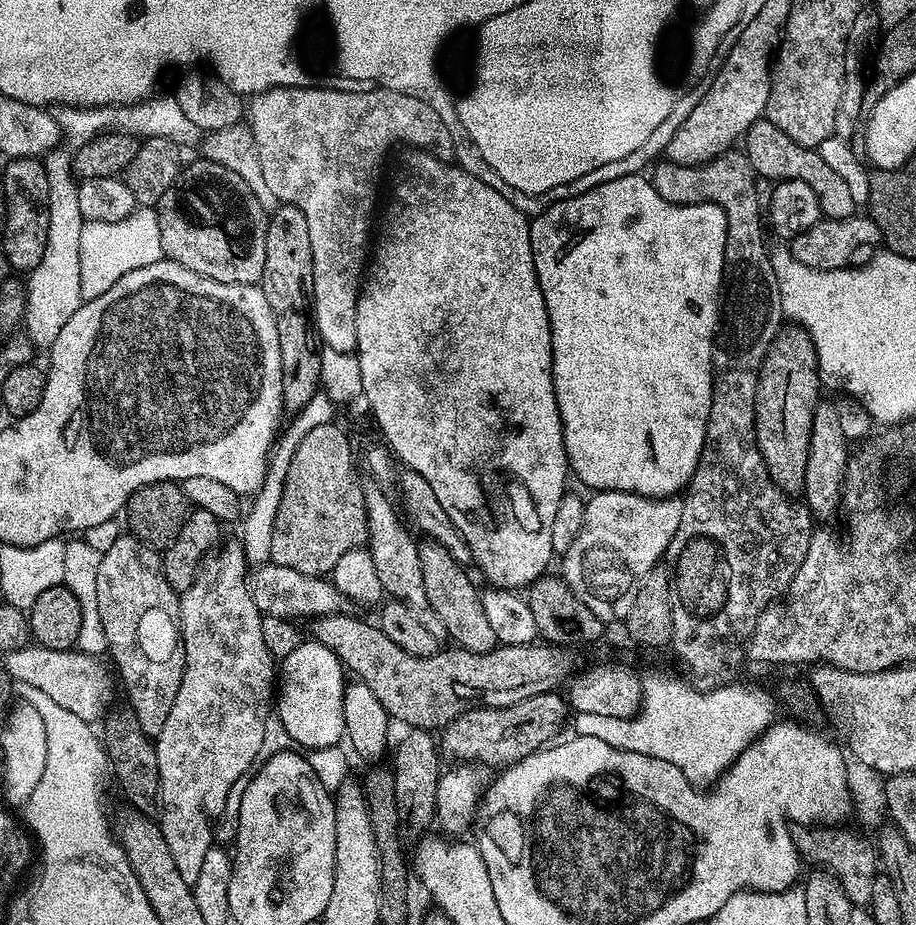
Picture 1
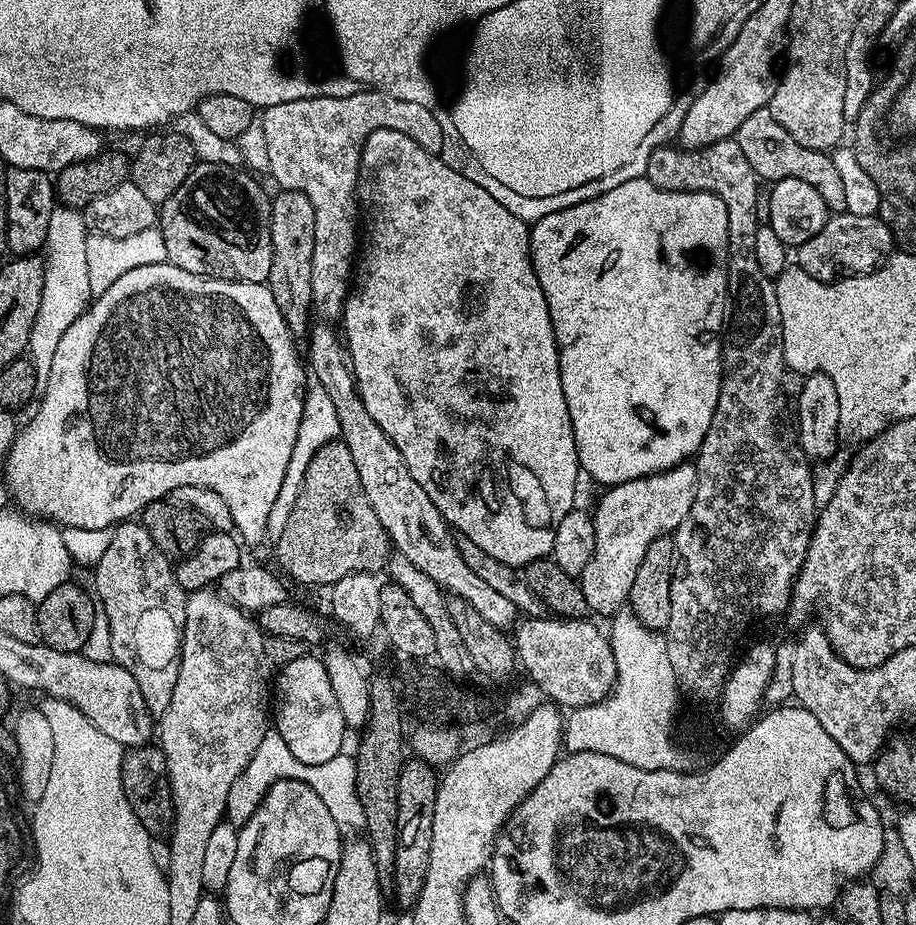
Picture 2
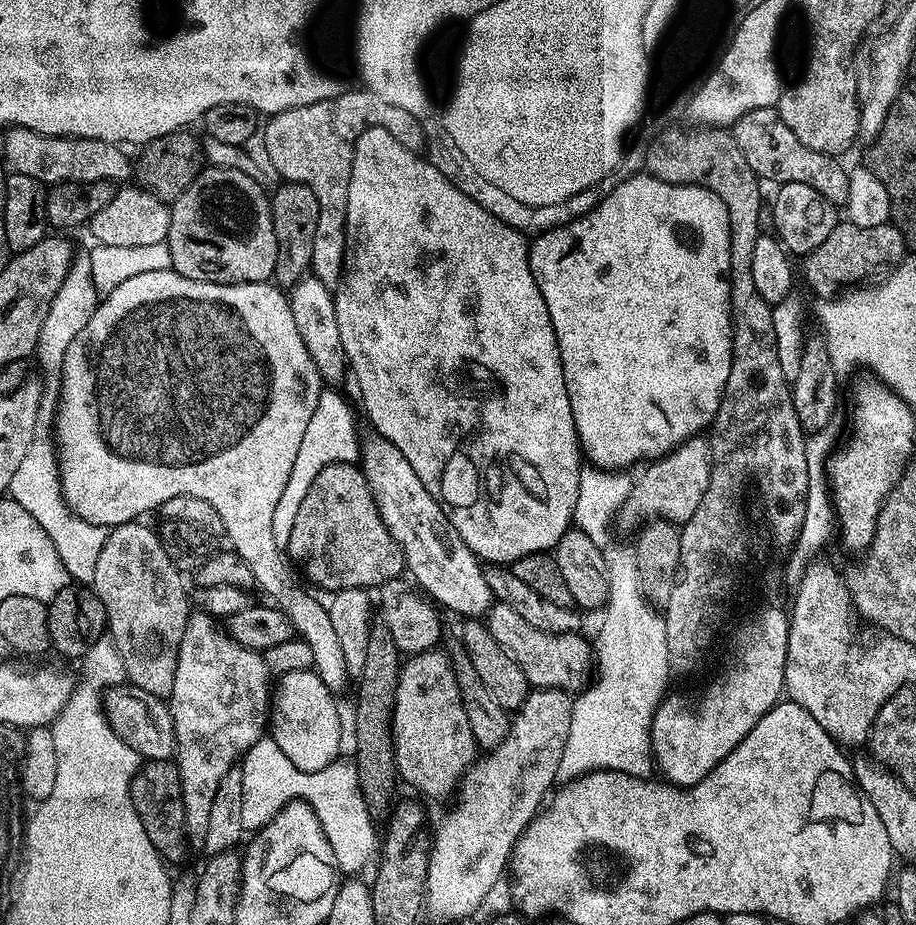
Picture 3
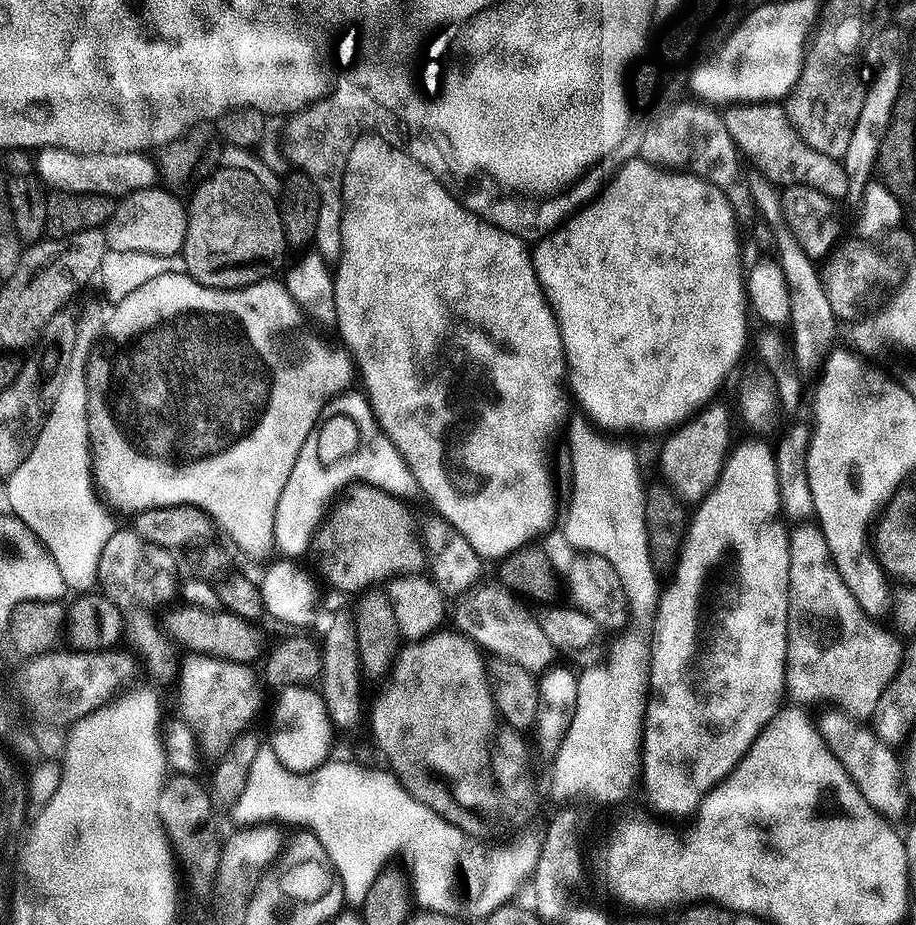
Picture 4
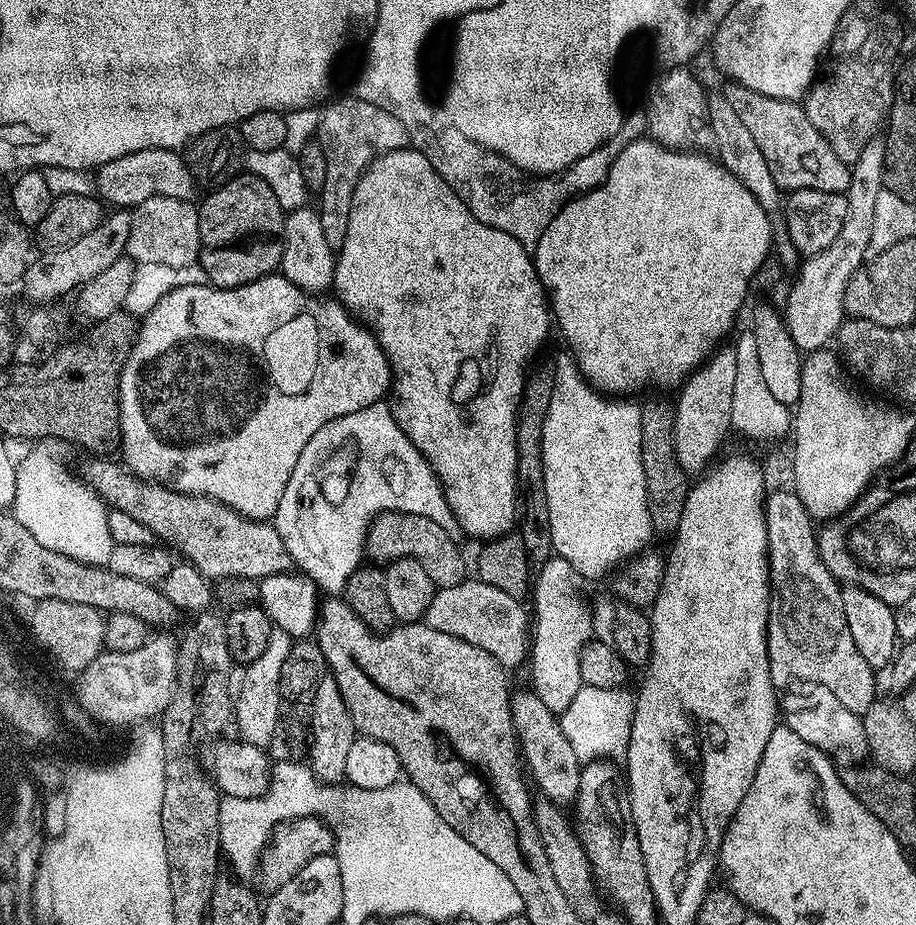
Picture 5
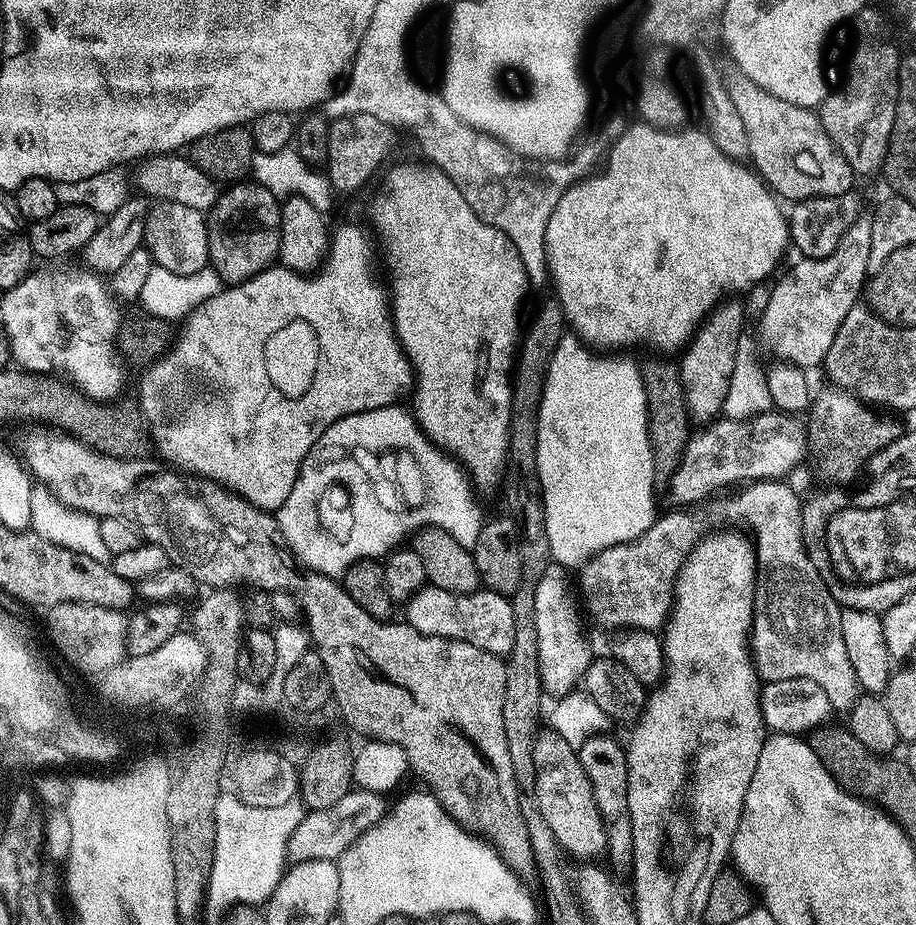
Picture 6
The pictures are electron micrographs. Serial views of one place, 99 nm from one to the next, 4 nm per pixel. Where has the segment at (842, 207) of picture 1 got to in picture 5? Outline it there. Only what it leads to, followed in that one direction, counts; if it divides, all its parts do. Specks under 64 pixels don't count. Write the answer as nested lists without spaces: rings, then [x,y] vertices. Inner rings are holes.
[[[735,82],[725,83],[723,99],[742,118],[742,126],[750,130],[750,138],[758,150],[762,150],[762,158],[766,158],[766,166],[770,174],[774,174],[774,182],[785,193],[798,190],[826,190],[827,192],[847,193],[850,186],[851,167],[830,150],[830,144],[814,130],[814,124],[806,118],[803,107],[794,100],[775,100],[769,96],[758,94],[746,86]]]

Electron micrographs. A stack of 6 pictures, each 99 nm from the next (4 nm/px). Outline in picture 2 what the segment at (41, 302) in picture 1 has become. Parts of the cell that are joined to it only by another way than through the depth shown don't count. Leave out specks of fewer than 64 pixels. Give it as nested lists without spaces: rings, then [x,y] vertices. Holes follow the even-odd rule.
[[[57,206],[50,214],[50,226],[46,229],[43,251],[48,252],[44,260],[44,281],[42,282],[42,303],[38,306],[38,318],[34,318],[34,330],[30,330],[27,359],[36,367],[36,383],[43,386],[50,378],[50,366],[62,334],[78,318],[94,297],[90,290],[90,278],[86,267],[86,242],[90,233],[81,209]]]

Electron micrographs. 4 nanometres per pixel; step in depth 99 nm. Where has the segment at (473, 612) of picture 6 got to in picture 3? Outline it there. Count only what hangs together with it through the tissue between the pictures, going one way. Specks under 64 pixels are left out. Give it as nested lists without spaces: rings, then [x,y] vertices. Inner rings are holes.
[[[499,602],[493,603],[486,613],[486,625],[490,634],[507,650],[510,658],[522,666],[529,685],[538,688],[563,688],[565,690],[581,687],[580,656],[589,655],[590,644],[580,634],[547,632],[530,626],[518,610],[510,610],[510,606]]]

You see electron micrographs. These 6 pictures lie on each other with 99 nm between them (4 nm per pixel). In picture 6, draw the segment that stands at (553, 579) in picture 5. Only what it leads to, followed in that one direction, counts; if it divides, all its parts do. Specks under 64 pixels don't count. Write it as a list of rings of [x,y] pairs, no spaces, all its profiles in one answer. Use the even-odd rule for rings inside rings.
[[[553,562],[548,565],[546,574],[538,582],[534,594],[534,622],[538,625],[538,656],[540,666],[540,677],[544,683],[545,693],[560,698],[573,691],[583,681],[584,675],[588,673],[588,667],[592,665],[594,653],[588,645],[588,636],[584,633],[584,624],[580,621],[582,608],[574,595],[574,584],[568,581],[568,576],[561,565]]]

